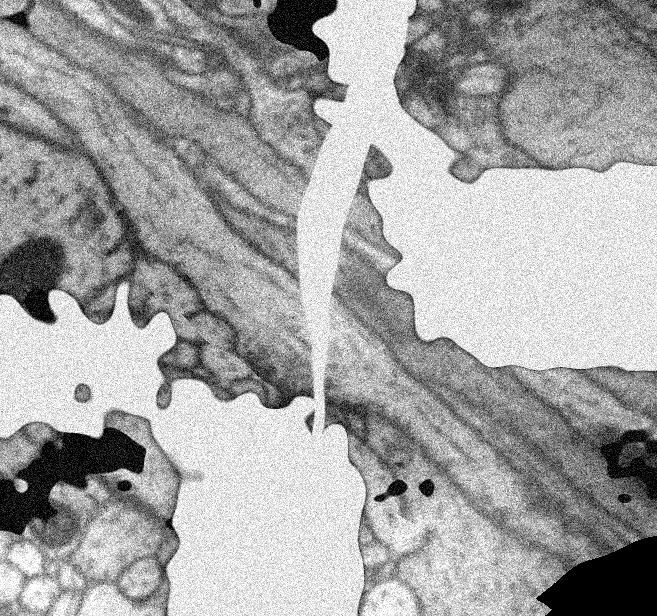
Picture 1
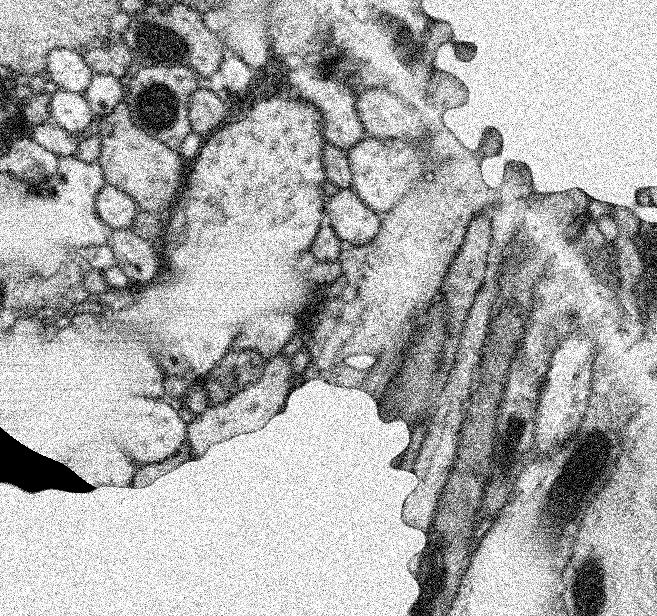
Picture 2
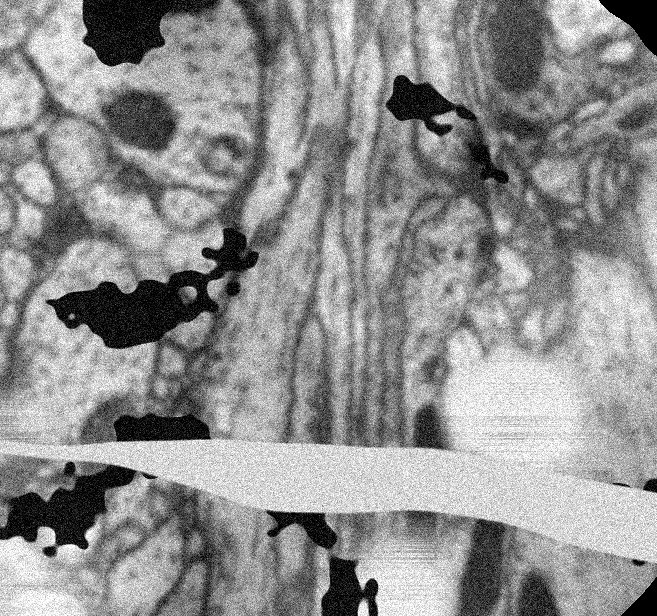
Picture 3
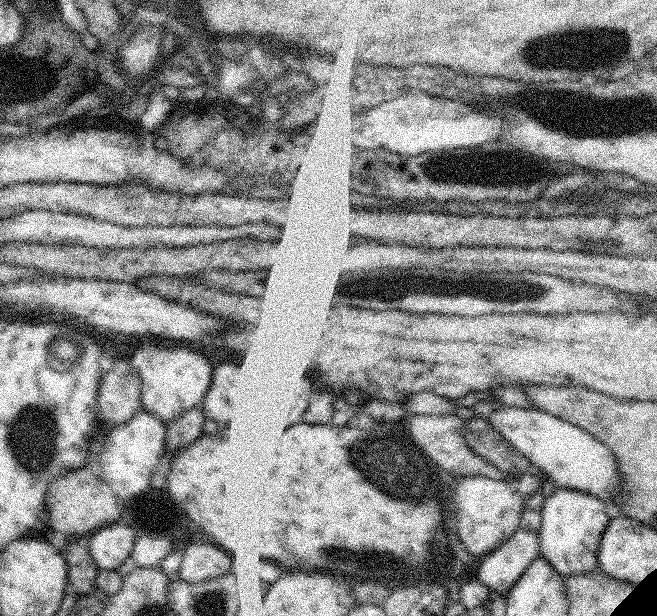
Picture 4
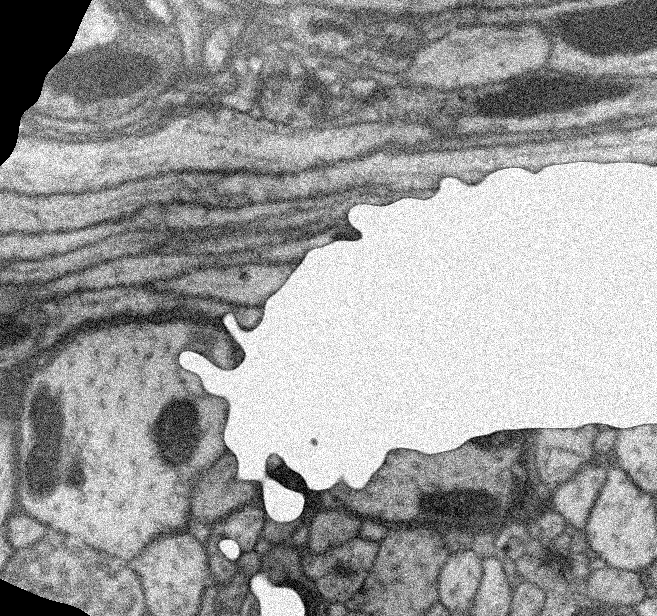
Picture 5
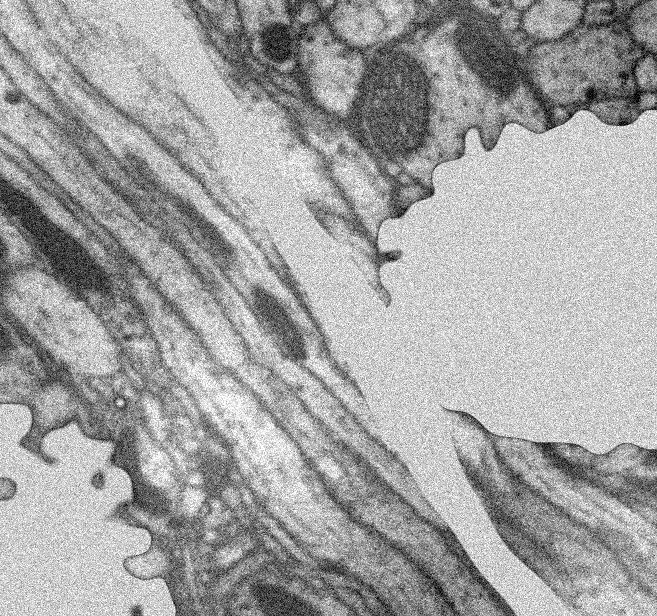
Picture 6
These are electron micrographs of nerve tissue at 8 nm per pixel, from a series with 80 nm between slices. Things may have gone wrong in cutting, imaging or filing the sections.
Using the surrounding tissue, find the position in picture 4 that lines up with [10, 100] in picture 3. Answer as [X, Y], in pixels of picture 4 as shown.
[36, 566]

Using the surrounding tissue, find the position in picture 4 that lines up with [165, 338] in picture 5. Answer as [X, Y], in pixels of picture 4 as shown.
[24, 348]

